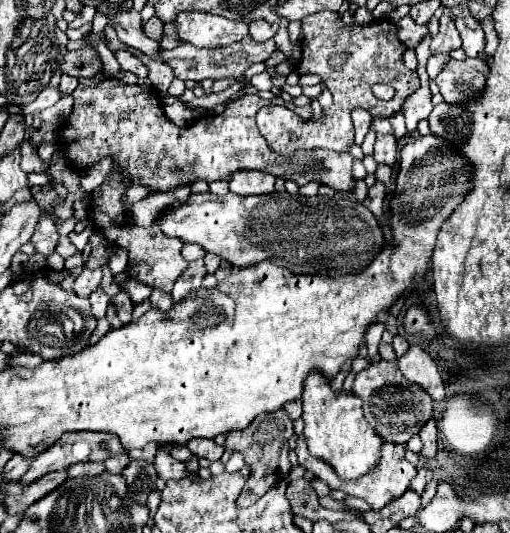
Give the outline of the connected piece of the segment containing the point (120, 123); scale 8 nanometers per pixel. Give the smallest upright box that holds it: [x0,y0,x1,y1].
[64,79,354,195]

